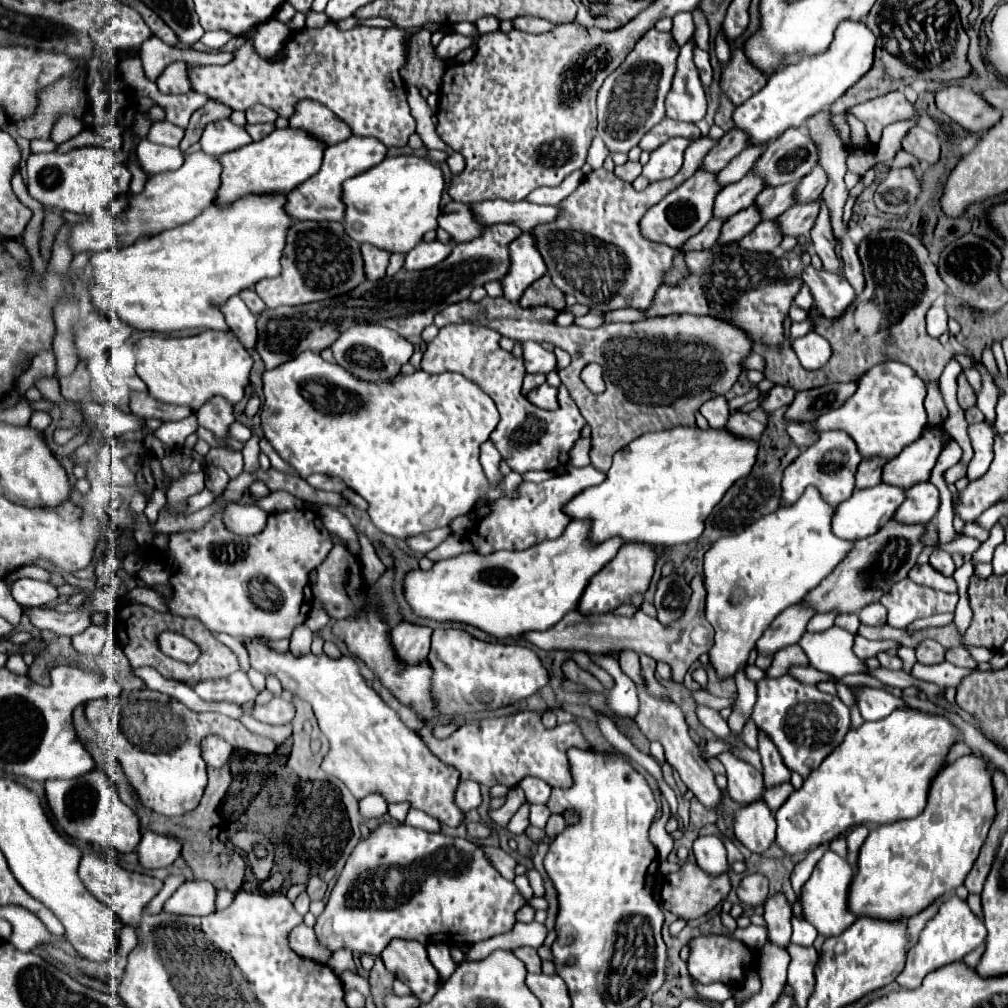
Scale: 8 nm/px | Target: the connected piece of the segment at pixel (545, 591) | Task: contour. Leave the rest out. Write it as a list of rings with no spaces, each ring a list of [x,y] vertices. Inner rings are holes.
[[[574,520],[574,522],[570,522],[570,524],[566,526],[566,530],[562,532],[560,538],[556,538],[556,540],[544,540],[544,542],[540,542],[540,544],[536,544],[536,546],[532,546],[532,548],[528,548],[528,550],[524,550],[524,552],[492,552],[492,554],[488,554],[488,556],[482,556],[482,554],[460,554],[460,556],[454,556],[454,558],[446,558],[446,560],[436,562],[430,570],[420,570],[420,568],[410,570],[410,572],[406,574],[406,578],[404,578],[404,598],[406,598],[406,602],[410,604],[412,612],[414,612],[416,616],[420,616],[420,618],[428,618],[428,620],[434,620],[434,622],[460,622],[460,624],[470,624],[470,626],[474,626],[474,628],[478,628],[478,630],[482,630],[482,632],[486,632],[486,634],[490,634],[490,636],[494,636],[494,638],[518,636],[518,634],[530,632],[530,630],[546,630],[546,628],[554,626],[556,622],[560,622],[564,614],[568,614],[568,612],[572,612],[572,610],[576,608],[576,604],[578,604],[578,600],[580,600],[580,596],[582,596],[582,592],[584,592],[588,580],[590,580],[600,568],[604,568],[604,566],[616,556],[618,548],[622,546],[622,542],[620,542],[618,538],[606,540],[604,544],[590,544],[590,542],[586,542],[588,528],[590,528],[588,522],[578,522],[578,520]]]

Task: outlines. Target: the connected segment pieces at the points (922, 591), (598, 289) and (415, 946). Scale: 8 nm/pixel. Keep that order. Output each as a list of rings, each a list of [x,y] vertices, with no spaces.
[[[904,578],[894,584],[894,588],[880,598],[880,602],[888,608],[888,624],[894,628],[906,628],[914,620],[932,614],[954,612],[958,594],[938,592]]]
[[[708,138],[692,140],[690,148],[684,152],[680,172],[670,180],[648,184],[642,192],[636,192],[632,184],[604,168],[586,174],[586,180],[582,180],[582,184],[566,200],[562,200],[562,204],[558,204],[558,208],[562,208],[562,216],[550,224],[540,224],[530,230],[554,286],[558,286],[564,294],[572,294],[578,304],[600,312],[614,308],[646,310],[676,252],[664,244],[654,244],[642,238],[638,220],[652,204],[660,202],[668,192],[688,180],[712,146],[714,142]]]
[[[392,940],[380,954],[386,968],[400,978],[420,1002],[430,1002],[438,990],[440,974],[426,954],[426,946],[414,940]]]

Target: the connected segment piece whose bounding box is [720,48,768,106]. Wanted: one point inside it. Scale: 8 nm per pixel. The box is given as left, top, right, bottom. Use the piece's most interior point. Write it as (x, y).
(739, 81)

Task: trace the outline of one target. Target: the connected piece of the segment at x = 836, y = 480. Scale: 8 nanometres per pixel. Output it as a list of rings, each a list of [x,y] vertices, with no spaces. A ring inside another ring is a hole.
[[[832,430],[832,432],[822,432],[822,436],[808,446],[786,470],[784,470],[784,478],[782,478],[782,504],[780,506],[790,506],[794,504],[804,488],[814,486],[818,488],[822,500],[826,500],[826,504],[830,506],[838,506],[840,502],[844,502],[846,498],[852,496],[854,492],[854,472],[860,464],[860,454],[856,450],[854,440],[850,440],[850,436],[846,432],[840,430]]]

